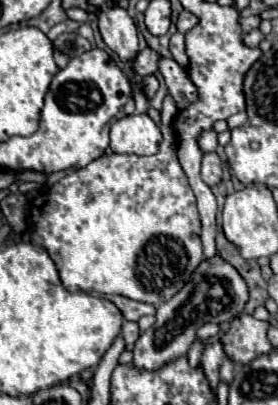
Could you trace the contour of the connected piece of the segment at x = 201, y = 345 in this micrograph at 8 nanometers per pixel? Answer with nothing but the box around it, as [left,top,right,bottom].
[187,340,206,368]

